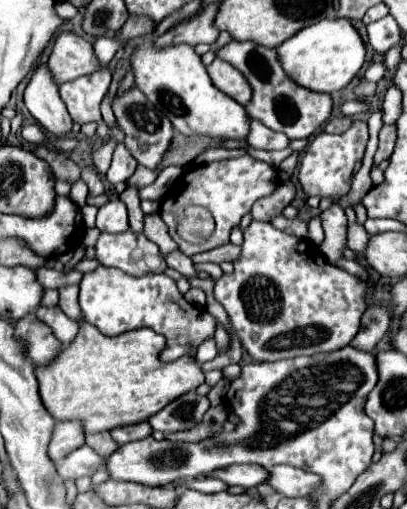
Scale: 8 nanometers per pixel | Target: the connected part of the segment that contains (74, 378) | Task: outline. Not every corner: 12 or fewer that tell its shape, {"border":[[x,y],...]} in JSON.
{"border":[[82,322],[50,366],[44,406],[88,434],[144,422],[204,384],[162,362],[150,328]]}

